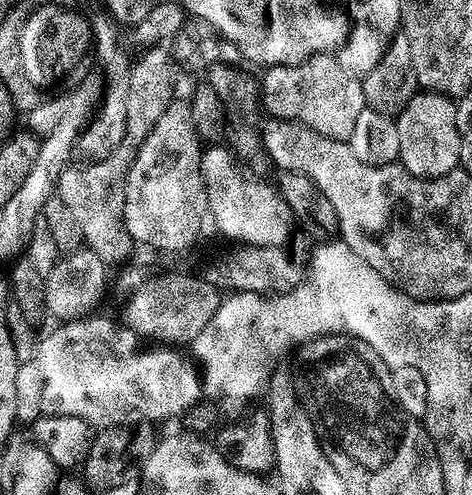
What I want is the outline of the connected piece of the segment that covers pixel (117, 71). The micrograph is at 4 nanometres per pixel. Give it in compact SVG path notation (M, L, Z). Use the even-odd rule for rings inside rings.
M106 20L107 22L95 22L93 26L93 34L97 39L97 46L99 42L99 58L104 65L105 74L107 76L107 82L105 78L105 85L102 87L101 101L91 119L87 123L87 127L84 128L81 133L79 133L79 141L77 143L77 154L78 157L83 157L87 159L88 163L100 162L108 158L113 151L117 148L117 144L121 144L121 136L125 136L125 124L127 123L127 113L125 112L125 100L129 96L129 76L131 75L132 63L127 62L127 58L123 55L123 50L119 47L119 40L115 36L115 29L117 29L116 23L111 20Z

